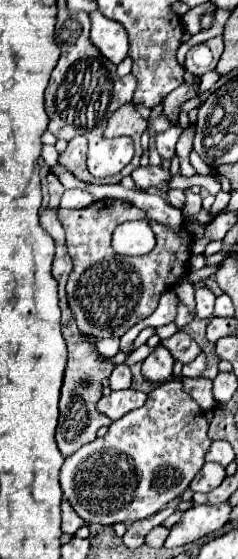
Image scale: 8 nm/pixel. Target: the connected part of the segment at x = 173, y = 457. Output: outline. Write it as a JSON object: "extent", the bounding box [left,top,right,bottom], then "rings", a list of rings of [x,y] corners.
{"extent":[60,378,212,524],"rings":[[[170,378],[156,386],[142,408],[122,416],[112,422],[106,436],[96,438],[94,442],[82,446],[78,452],[64,460],[60,472],[60,484],[64,490],[64,500],[76,510],[84,522],[98,524],[116,524],[116,522],[136,522],[144,520],[162,510],[164,504],[182,496],[192,478],[204,466],[204,458],[212,440],[208,438],[208,420],[204,418],[198,402],[184,392],[184,386],[178,378]]]}

